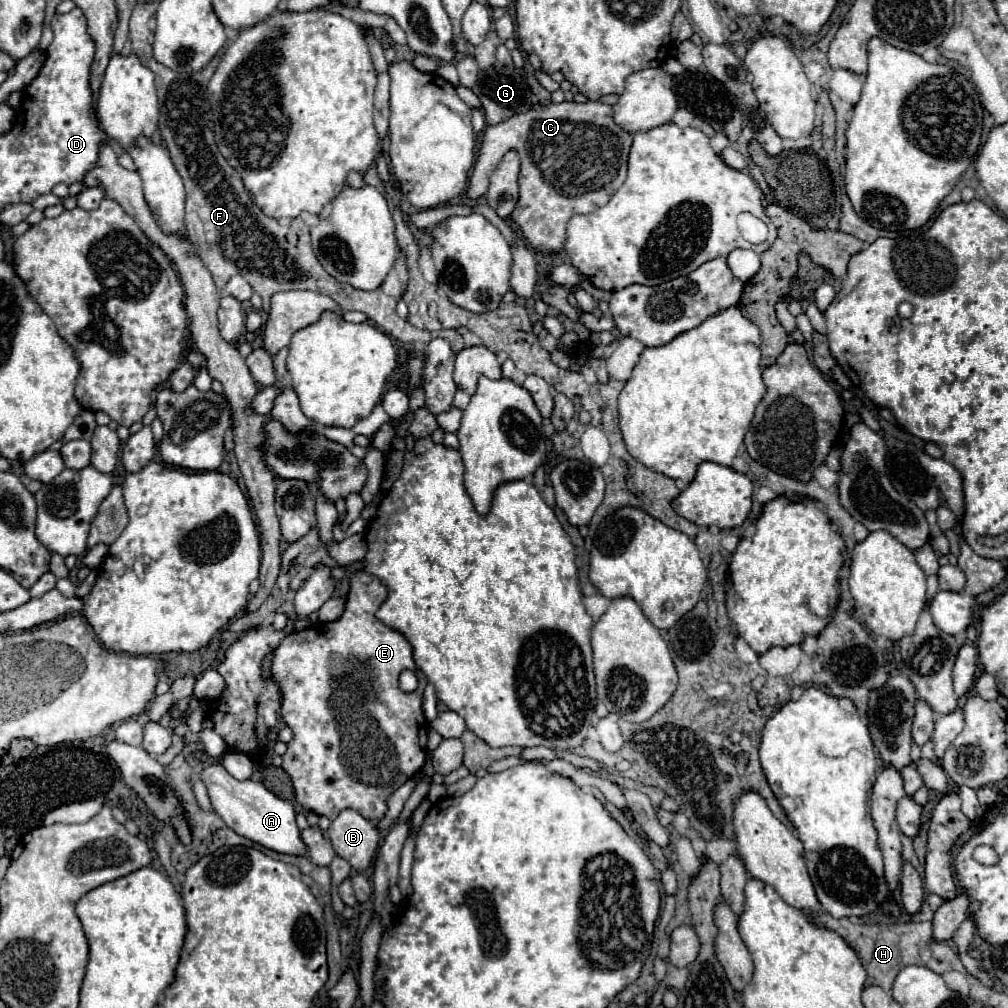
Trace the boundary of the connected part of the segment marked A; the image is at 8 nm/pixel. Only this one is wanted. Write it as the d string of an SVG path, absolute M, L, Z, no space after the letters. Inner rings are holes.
M213 763L211 767L207 767L203 771L201 779L205 781L205 785L209 789L213 809L227 823L227 827L231 827L235 833L239 833L267 849L273 849L277 853L307 855L307 847L301 839L301 831L295 821L295 809L291 803L275 797L263 783L257 783L253 779L239 781L239 779L231 777L221 763Z

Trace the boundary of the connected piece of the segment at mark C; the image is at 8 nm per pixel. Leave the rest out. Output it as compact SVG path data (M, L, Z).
M599 101L587 103L549 103L549 105L533 105L527 113L519 113L499 125L487 127L481 139L479 159L475 163L473 175L469 179L467 195L477 199L485 195L489 187L489 177L503 155L515 149L521 155L521 195L517 201L511 219L519 225L523 237L533 249L557 253L565 243L565 225L577 213L593 213L597 207L605 205L613 193L623 185L627 175L627 157L631 149L633 135L619 129L611 117L611 105L603 105Z

